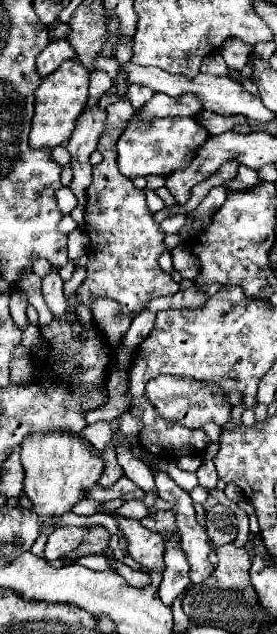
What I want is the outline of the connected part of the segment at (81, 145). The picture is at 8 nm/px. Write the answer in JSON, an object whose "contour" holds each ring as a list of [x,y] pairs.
{"contour":[[[100,99],[82,111],[82,115],[76,119],[72,137],[66,145],[72,155],[72,173],[74,173],[70,191],[76,195],[80,207],[86,205],[86,189],[92,183],[90,155],[92,151],[96,151],[96,145],[98,145],[100,133],[104,131],[104,121],[106,121],[106,111],[98,103]]]}

